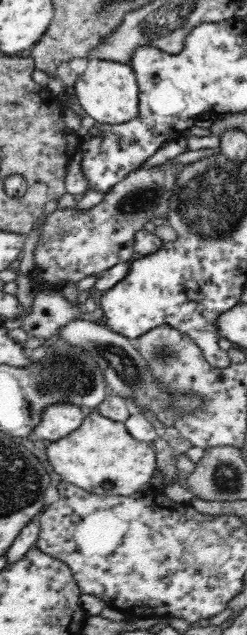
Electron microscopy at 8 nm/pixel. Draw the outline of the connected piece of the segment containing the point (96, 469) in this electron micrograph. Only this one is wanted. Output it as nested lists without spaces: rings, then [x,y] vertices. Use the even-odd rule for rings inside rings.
[[[90,413],[80,428],[70,432],[64,438],[47,443],[45,453],[54,471],[62,477],[62,482],[69,483],[92,494],[100,496],[130,496],[138,488],[144,487],[152,480],[156,472],[156,454],[152,443],[135,440],[128,432],[125,422],[115,422],[100,413]]]

